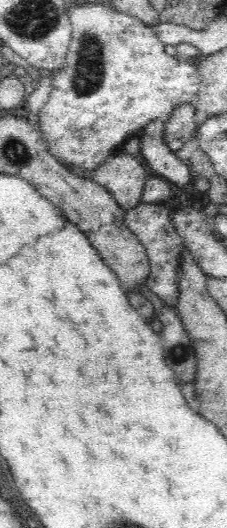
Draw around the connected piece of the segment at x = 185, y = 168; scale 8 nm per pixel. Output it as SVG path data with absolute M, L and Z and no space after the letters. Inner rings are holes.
M155 118L143 128L142 135L138 136L139 152L143 154L154 176L175 182L179 186L187 186L192 180L192 168L188 163L177 159L174 151L163 142L165 121L166 118Z

